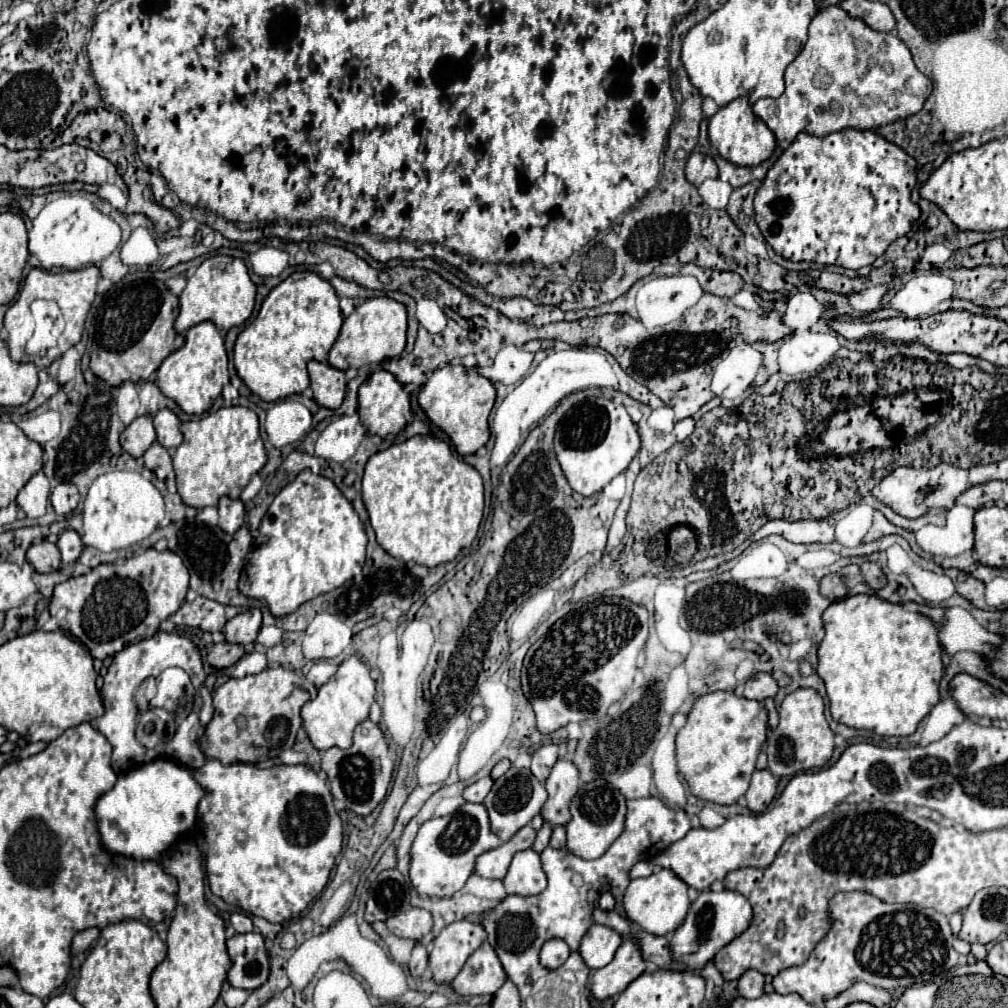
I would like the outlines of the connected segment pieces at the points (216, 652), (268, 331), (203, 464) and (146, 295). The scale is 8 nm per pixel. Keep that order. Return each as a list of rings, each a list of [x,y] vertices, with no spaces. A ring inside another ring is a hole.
[[[218,643],[208,653],[208,663],[216,669],[224,669],[234,665],[242,655],[246,653],[244,645],[232,645],[232,643]]]
[[[314,271],[292,273],[268,293],[250,327],[236,339],[234,365],[240,379],[264,401],[278,401],[302,393],[310,385],[306,363],[310,359],[328,359],[328,351],[340,333],[342,321],[338,295],[330,281]]]
[[[220,407],[202,419],[182,423],[184,441],[174,449],[172,461],[176,471],[178,493],[190,507],[202,509],[216,505],[222,495],[236,499],[252,475],[266,463],[266,449],[260,437],[258,415],[248,407]]]
[[[138,279],[128,285],[118,285],[110,289],[102,297],[98,307],[98,317],[96,317],[96,335],[94,335],[92,353],[90,353],[90,369],[94,371],[94,375],[112,387],[124,381],[136,383],[140,379],[148,379],[170,353],[174,353],[176,349],[184,345],[184,335],[174,331],[174,321],[178,313],[180,313],[178,297],[162,281]]]

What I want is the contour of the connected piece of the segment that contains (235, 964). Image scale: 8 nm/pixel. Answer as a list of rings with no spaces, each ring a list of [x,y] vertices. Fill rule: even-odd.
[[[236,933],[226,941],[226,947],[232,959],[232,967],[228,971],[228,983],[232,987],[252,991],[266,983],[270,957],[260,933]]]

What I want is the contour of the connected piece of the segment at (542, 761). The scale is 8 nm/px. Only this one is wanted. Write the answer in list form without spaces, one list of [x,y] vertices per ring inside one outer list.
[[[546,743],[532,753],[532,773],[536,775],[536,779],[540,783],[546,781],[556,759],[558,759],[558,745],[554,745],[554,743]]]

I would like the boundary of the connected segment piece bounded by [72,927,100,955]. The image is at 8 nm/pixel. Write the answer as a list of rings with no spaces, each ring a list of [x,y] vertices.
[[[90,927],[90,929],[84,929],[80,933],[76,933],[74,941],[72,941],[72,955],[80,953],[80,951],[86,951],[90,947],[90,943],[100,935],[100,929],[98,927]]]

